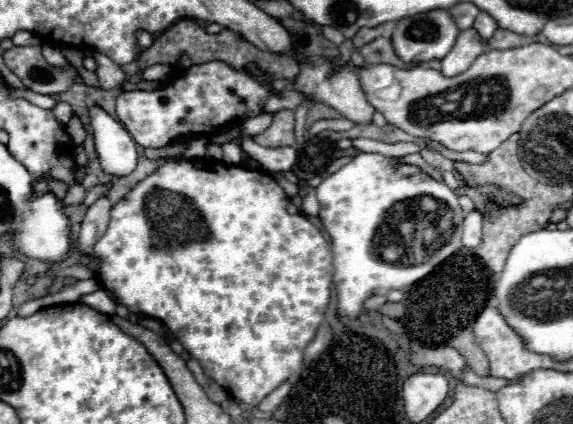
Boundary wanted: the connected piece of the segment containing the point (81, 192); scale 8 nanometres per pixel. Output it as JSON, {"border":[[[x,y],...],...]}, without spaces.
{"border":[[[72,184],[72,188],[68,190],[68,194],[64,198],[64,204],[82,204],[84,196],[86,196],[86,190],[80,184]]]}

